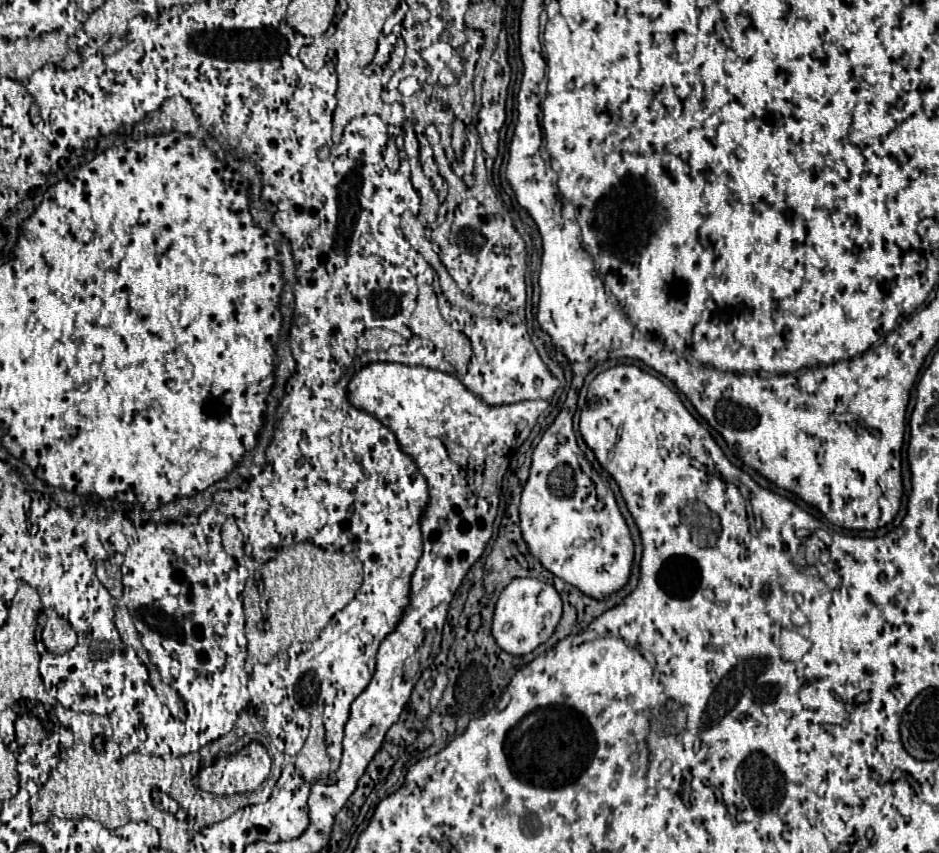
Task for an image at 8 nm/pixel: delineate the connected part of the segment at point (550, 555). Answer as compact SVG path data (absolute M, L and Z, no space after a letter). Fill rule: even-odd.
M560 415L534 449L530 477L522 491L520 527L530 553L550 573L578 587L584 595L604 601L628 583L634 563L634 541L614 493L602 477L596 481L582 469L578 455L572 417L564 415L562 419Z

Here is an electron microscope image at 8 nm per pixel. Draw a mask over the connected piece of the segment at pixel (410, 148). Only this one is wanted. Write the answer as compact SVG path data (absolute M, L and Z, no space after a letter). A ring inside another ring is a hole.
M411 127L405 130L403 148L406 154L418 154L418 140Z

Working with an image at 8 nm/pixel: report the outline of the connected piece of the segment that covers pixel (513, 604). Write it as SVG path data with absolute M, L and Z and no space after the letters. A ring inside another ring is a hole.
M514 579L502 593L496 603L492 635L496 643L510 655L532 653L538 645L550 639L562 617L562 599L558 591L538 579Z

